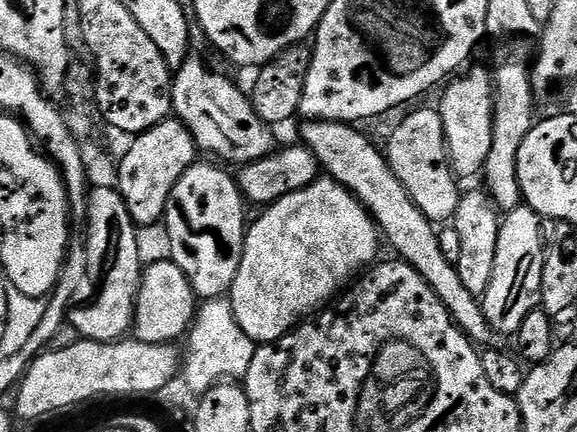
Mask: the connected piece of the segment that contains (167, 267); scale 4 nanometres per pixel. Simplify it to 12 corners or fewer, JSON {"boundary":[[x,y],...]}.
{"boundary":[[174,261],[145,265],[135,341],[172,344],[198,299]]}

